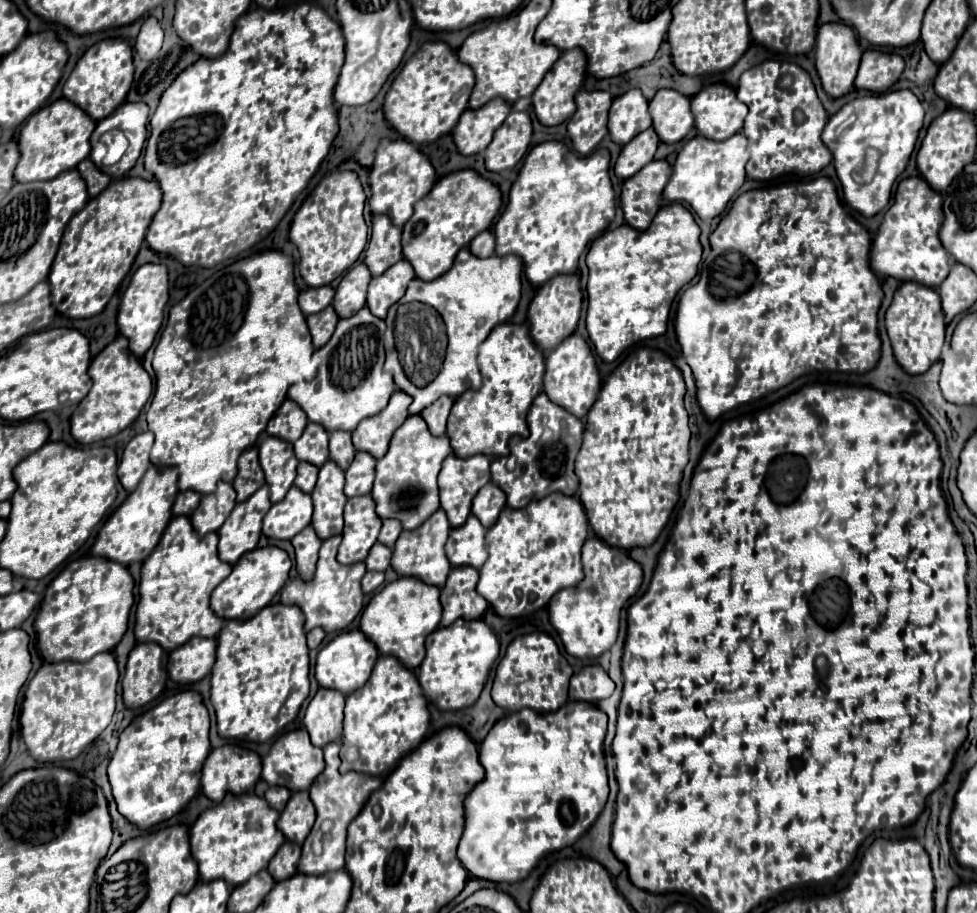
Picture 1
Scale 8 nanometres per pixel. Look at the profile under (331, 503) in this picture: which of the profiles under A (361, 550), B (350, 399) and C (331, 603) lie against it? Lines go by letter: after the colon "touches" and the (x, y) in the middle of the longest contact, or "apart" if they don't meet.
A: touches (342, 517)
B: apart
C: touches (332, 536)

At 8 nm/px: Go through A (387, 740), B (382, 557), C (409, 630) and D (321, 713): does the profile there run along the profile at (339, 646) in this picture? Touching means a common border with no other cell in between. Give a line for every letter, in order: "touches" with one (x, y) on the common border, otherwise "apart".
A: touches (367, 679)
B: apart
C: touches (369, 640)
D: touches (334, 689)

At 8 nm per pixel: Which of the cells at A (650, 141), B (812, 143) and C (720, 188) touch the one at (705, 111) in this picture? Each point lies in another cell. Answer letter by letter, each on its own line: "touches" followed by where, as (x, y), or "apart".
A: apart
B: touches (745, 104)
C: touches (717, 140)

